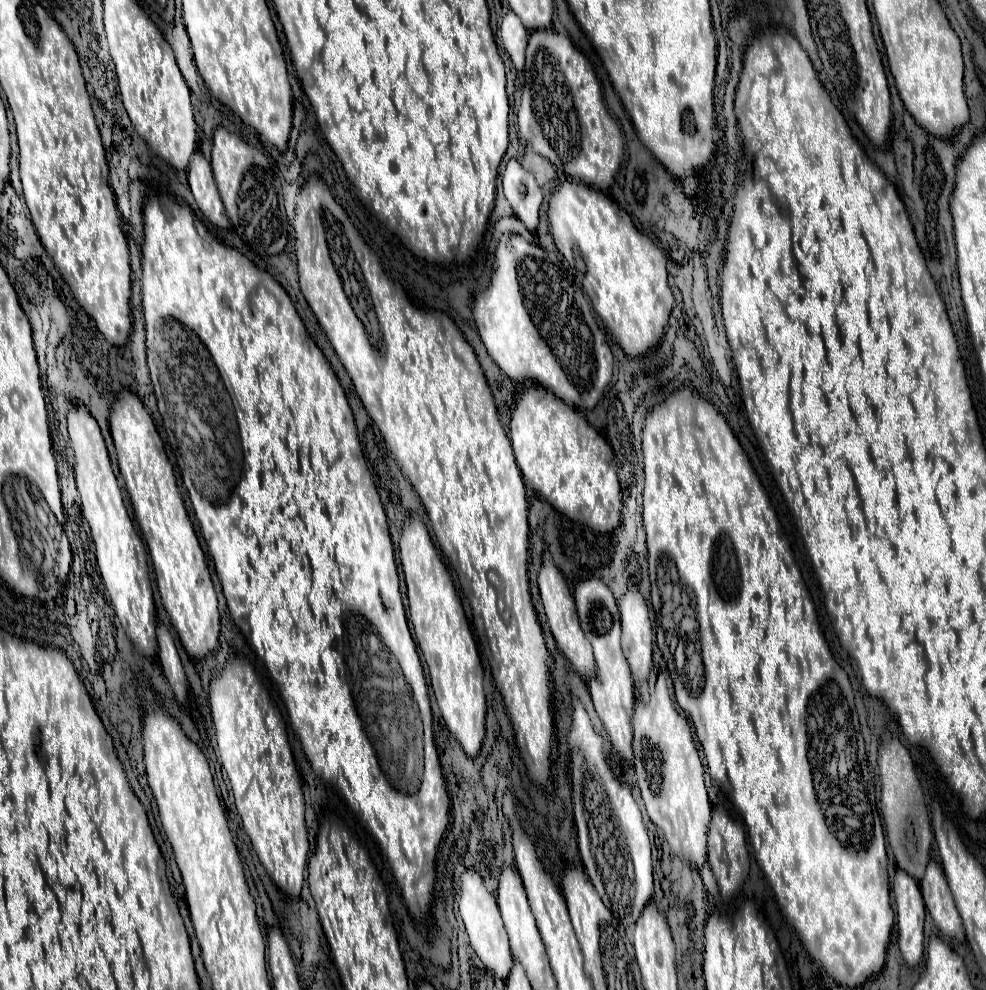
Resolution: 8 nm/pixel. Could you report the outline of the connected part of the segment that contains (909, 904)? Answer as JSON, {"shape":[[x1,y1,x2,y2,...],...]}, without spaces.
{"shape":[[903,870,893,878,893,896,897,906,899,950,907,966,917,966,923,960,923,922,925,904,917,882]]}

